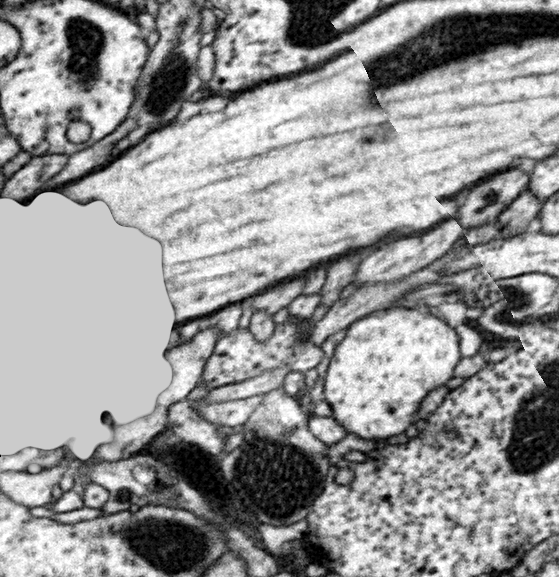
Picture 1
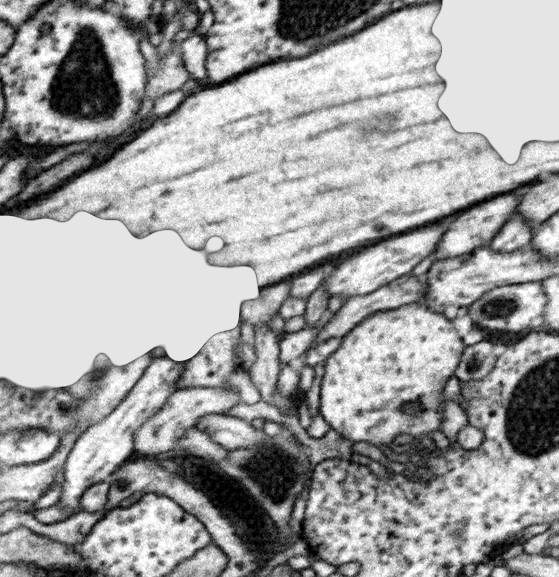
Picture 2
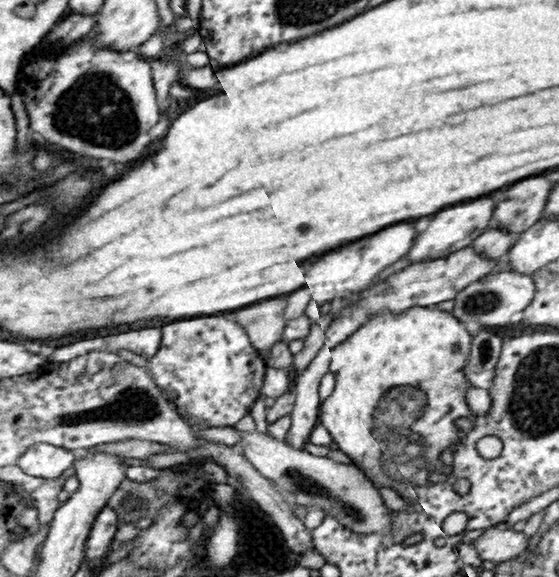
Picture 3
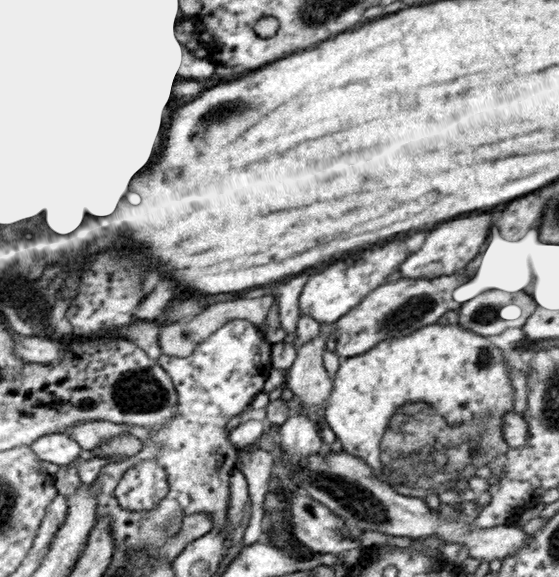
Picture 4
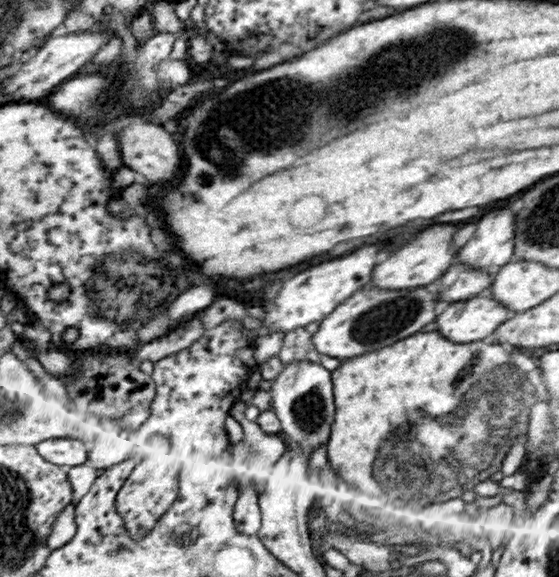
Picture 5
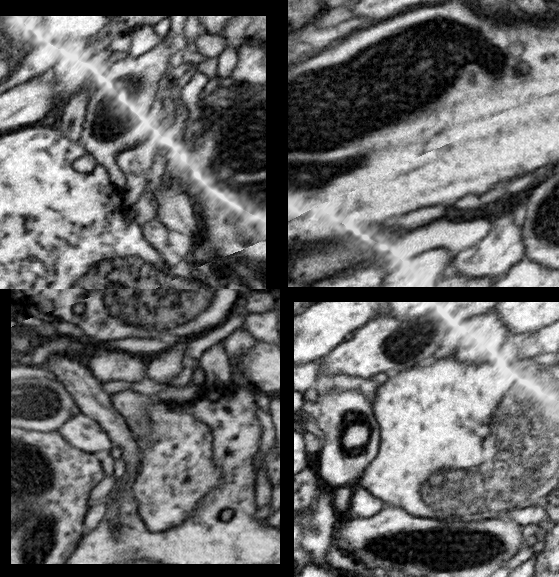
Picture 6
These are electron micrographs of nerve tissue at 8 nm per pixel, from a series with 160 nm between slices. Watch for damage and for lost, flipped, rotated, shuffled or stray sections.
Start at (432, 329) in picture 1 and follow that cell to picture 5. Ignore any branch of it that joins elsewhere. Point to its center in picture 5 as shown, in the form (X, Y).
(420, 421)

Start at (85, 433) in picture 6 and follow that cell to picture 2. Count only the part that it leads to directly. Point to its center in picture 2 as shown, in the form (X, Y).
(22, 447)

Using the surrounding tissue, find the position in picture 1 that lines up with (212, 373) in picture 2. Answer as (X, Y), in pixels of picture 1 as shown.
(217, 382)

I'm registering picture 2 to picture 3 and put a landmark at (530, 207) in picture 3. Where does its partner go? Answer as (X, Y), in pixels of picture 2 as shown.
(536, 217)

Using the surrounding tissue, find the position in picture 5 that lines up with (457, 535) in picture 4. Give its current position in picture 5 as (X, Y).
(458, 535)

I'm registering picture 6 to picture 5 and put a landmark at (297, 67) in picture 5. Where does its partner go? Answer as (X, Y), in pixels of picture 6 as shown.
(297, 66)

